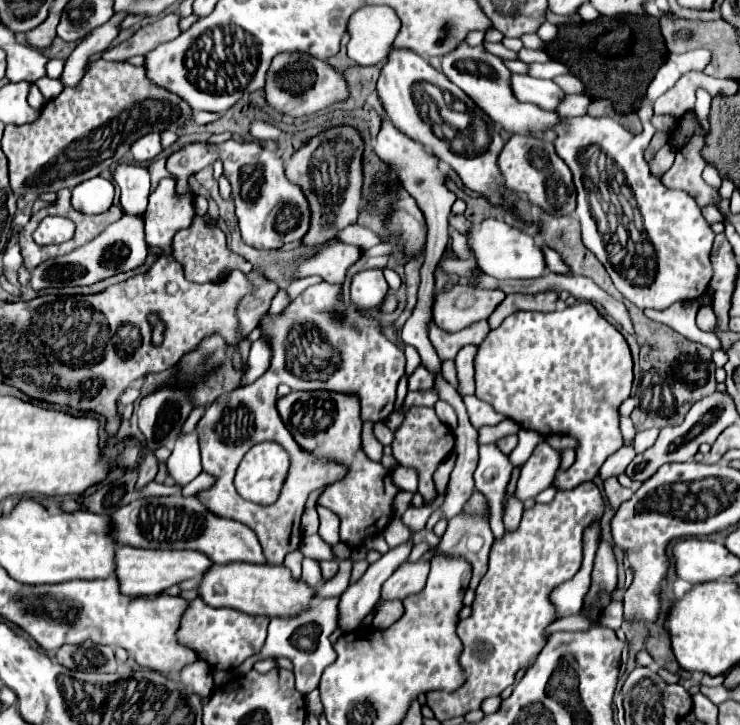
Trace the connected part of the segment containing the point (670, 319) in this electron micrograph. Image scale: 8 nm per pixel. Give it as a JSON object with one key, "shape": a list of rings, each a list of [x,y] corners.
{"shape":[[[696,300],[694,302],[678,302],[678,304],[664,308],[664,310],[654,310],[654,308],[644,310],[644,314],[648,318],[670,326],[672,330],[676,330],[684,338],[688,338],[692,342],[700,342],[712,350],[722,350],[722,342],[718,340],[718,336],[714,332],[702,332],[696,326],[696,312],[698,312]]]}

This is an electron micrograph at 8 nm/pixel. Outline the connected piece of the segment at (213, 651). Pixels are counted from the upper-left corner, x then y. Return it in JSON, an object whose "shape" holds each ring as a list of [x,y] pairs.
{"shape":[[[190,600],[190,608],[186,610],[182,626],[178,630],[178,640],[194,648],[196,654],[200,658],[206,658],[214,670],[228,670],[238,668],[246,658],[264,646],[268,622],[270,618],[254,618],[234,608],[212,608],[202,600]]]}

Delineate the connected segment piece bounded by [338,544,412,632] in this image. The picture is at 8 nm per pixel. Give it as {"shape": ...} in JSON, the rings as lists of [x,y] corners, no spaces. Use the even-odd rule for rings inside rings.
{"shape":[[[412,544],[398,546],[386,552],[378,562],[370,564],[366,574],[356,584],[350,584],[346,588],[338,604],[338,628],[342,632],[352,632],[362,626],[364,618],[372,612],[372,608],[380,598],[382,584],[386,582],[386,578],[390,578],[390,574],[398,568],[398,564],[402,564],[408,558],[410,548]]]}

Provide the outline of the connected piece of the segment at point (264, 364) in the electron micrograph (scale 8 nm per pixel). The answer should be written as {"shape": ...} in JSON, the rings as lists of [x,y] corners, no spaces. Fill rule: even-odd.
{"shape":[[[256,340],[250,348],[250,354],[248,354],[248,362],[246,362],[246,368],[242,372],[242,380],[240,380],[240,386],[248,386],[257,380],[266,370],[269,368],[270,360],[272,357],[272,349],[266,346],[266,340]]]}

